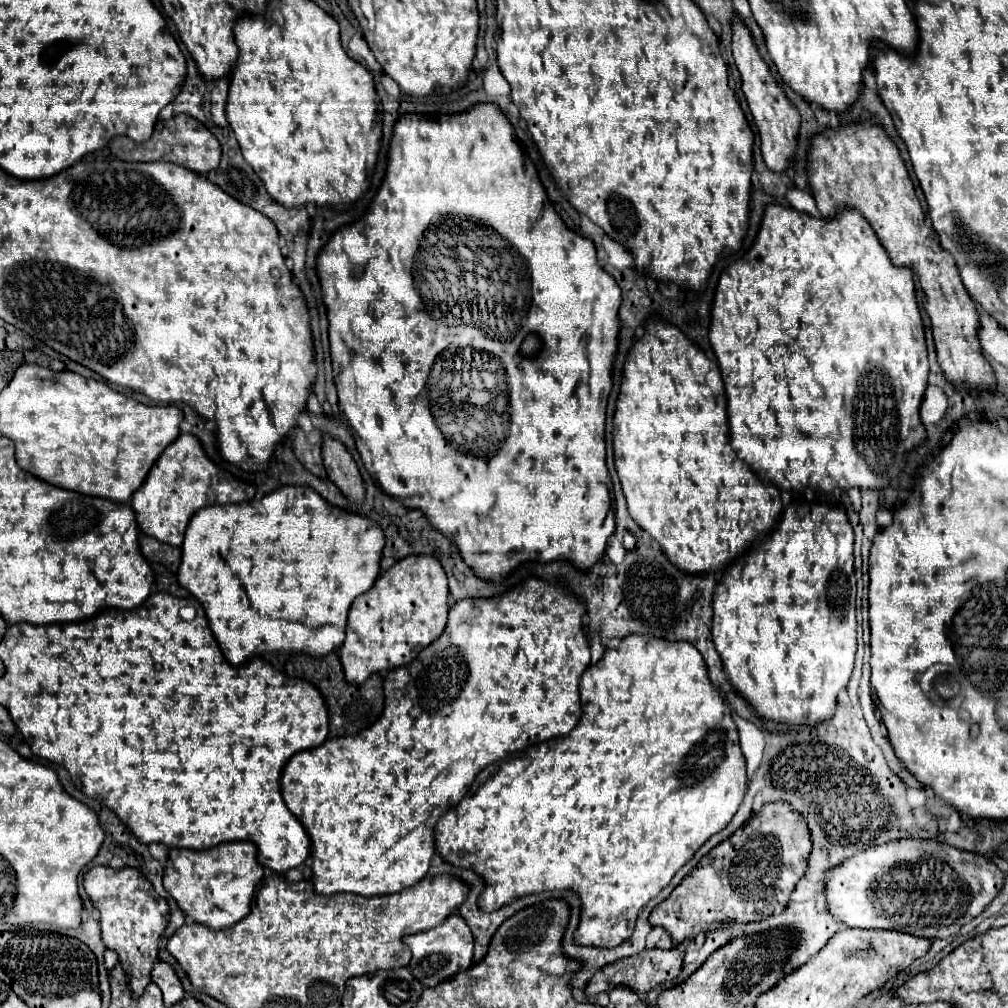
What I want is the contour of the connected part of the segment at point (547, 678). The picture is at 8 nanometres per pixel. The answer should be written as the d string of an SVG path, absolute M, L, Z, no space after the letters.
M529 578L523 584L511 588L503 596L495 596L495 600L459 600L449 608L449 620L439 640L421 650L415 662L407 666L393 668L385 678L385 710L381 718L369 726L367 730L355 736L339 736L329 738L325 744L297 752L281 774L281 794L287 808L301 820L313 844L313 884L319 894L337 894L337 892L353 892L359 896L379 896L379 894L395 894L419 882L431 864L435 854L435 824L449 808L459 804L459 800L467 794L467 788L475 780L475 776L489 764L503 760L505 756L533 746L537 742L551 740L555 736L569 734L581 720L581 698L579 698L579 680L581 674L591 664L589 642L583 632L583 620L587 606L581 600L575 600L567 588L559 582L549 582L541 578Z

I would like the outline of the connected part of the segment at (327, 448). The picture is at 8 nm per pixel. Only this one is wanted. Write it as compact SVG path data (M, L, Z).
M323 434L321 452L323 452L323 466L327 468L329 480L333 480L349 500L363 502L365 496L363 480L349 450L337 438Z

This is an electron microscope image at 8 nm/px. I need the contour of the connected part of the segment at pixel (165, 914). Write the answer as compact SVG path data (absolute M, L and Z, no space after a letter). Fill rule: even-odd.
M95 866L85 874L83 886L93 906L101 912L101 934L105 946L119 954L131 992L137 998L143 996L151 982L151 968L157 960L159 938L169 922L169 904L153 890L151 882L137 868L113 870L109 866Z

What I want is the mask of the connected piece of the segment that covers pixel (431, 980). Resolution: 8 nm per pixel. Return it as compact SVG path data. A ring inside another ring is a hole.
M453 914L449 916L441 926L425 930L425 932L417 932L417 934L409 934L403 938L403 942L411 948L413 958L409 962L409 972L425 986L431 988L439 982L443 982L445 978L455 976L457 972L463 972L467 968L471 968L473 964L473 934L465 922L465 918L461 914Z

